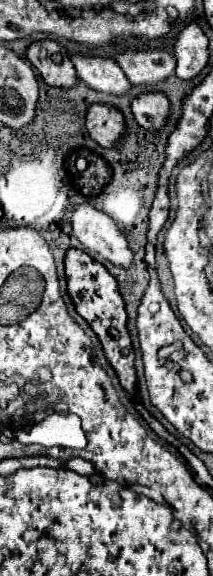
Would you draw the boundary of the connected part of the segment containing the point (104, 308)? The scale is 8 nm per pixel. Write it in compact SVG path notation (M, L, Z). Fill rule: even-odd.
M68 249L66 253L66 279L68 279L68 293L74 301L74 307L78 315L92 327L96 337L100 339L104 347L104 355L108 363L114 367L118 373L120 385L128 391L136 391L136 371L134 371L134 349L132 349L132 339L126 327L128 315L124 309L124 299L118 291L116 279L106 271L106 267L98 261L94 261L88 253L80 249Z

